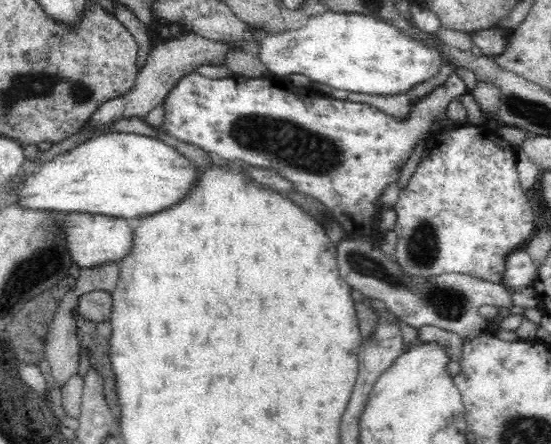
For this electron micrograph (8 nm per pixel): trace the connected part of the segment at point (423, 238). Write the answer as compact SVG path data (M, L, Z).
M485 126L476 127L475 129L469 129L469 127L457 127L457 129L451 129L447 131L447 139L441 137L441 135L435 135L434 133L429 137L429 143L431 144L431 167L419 167L415 171L415 175L411 177L411 181L407 183L407 187L400 191L397 203L394 205L394 210L397 212L397 223L394 228L397 234L397 243L395 254L393 257L397 260L397 263L404 269L407 277L435 277L435 275L441 275L441 273L460 273L461 275L470 275L471 277L478 277L483 281L492 281L497 283L502 278L505 271L506 257L521 247L523 243L521 241L529 240L535 231L535 225L533 225L533 207L531 207L531 201L524 194L524 190L521 188L521 183L516 166L516 147L503 141L500 135L493 133Z

